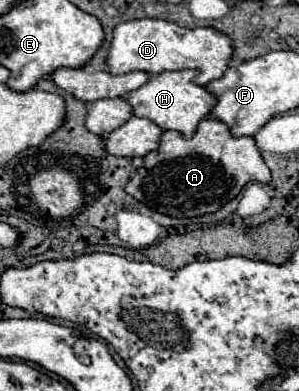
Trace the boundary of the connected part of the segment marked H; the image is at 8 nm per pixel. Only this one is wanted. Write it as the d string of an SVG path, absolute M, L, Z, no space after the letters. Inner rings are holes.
M164 71L158 75L152 75L146 85L126 95L128 103L134 107L136 117L146 117L152 123L158 123L162 129L174 129L180 131L184 137L192 137L198 129L198 123L206 119L216 105L216 97L208 93L204 87L194 83L194 77L198 71Z

